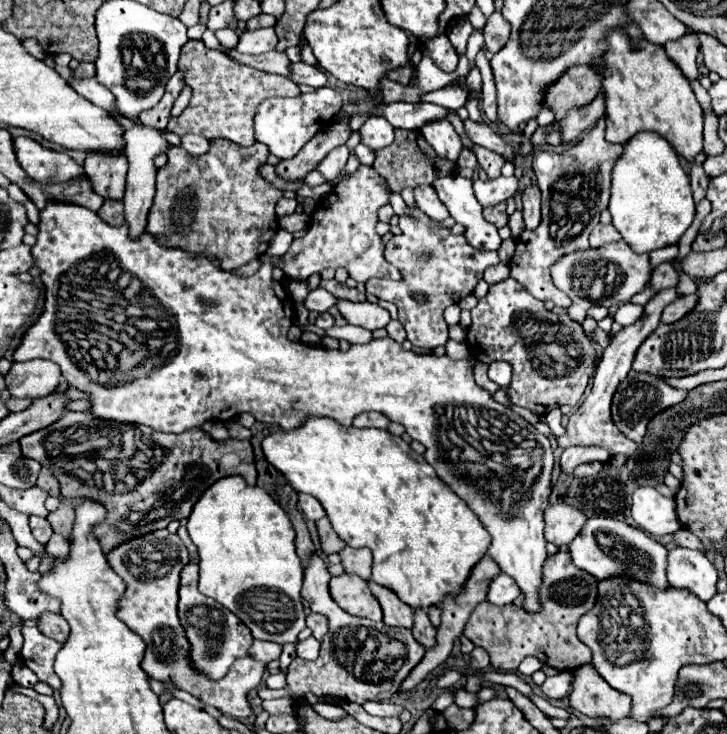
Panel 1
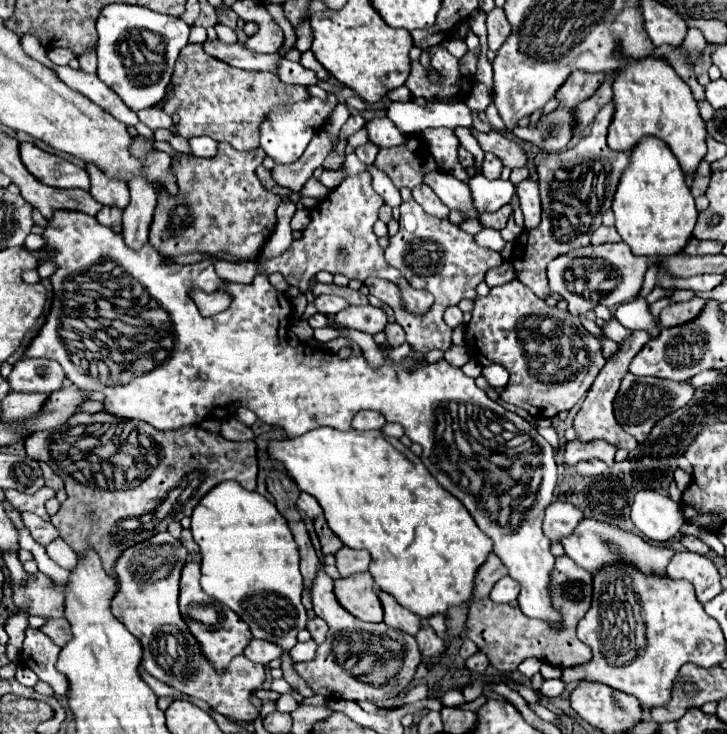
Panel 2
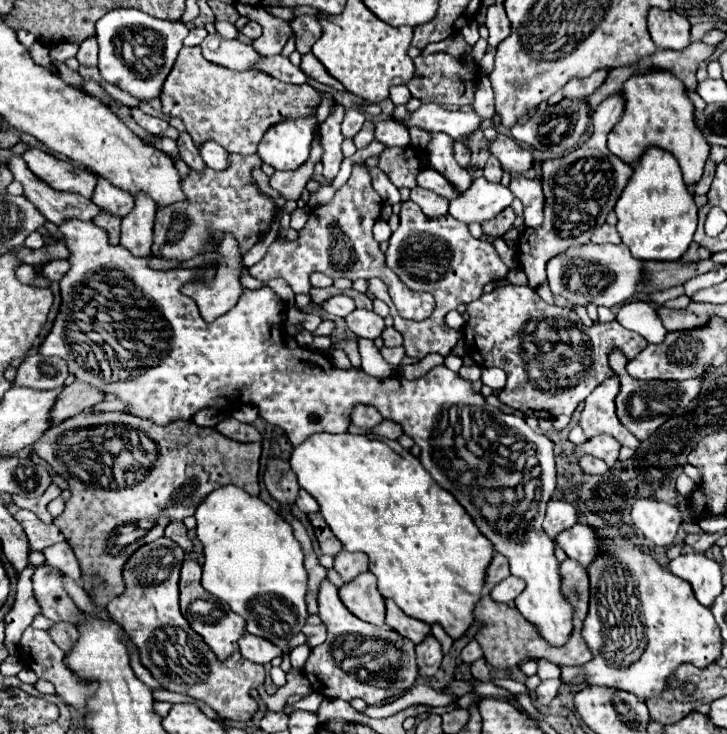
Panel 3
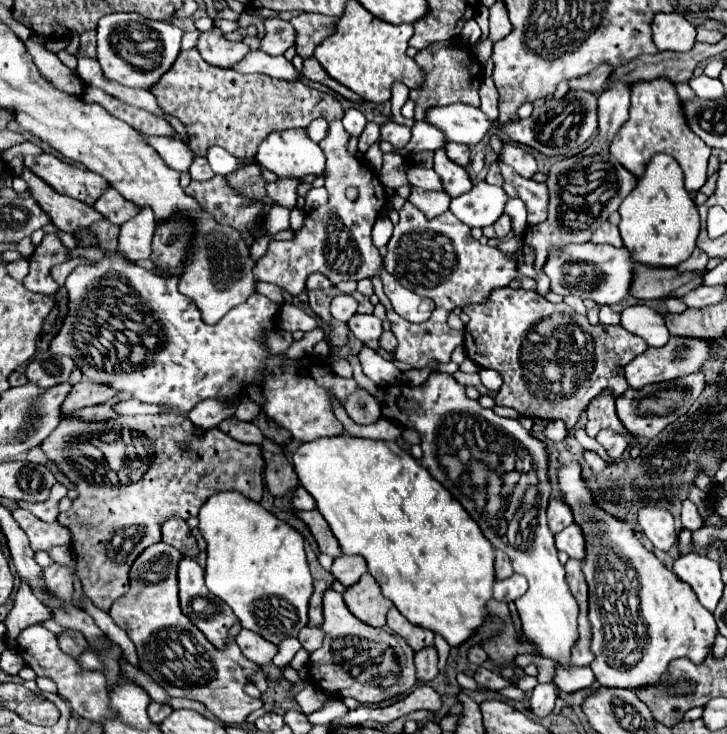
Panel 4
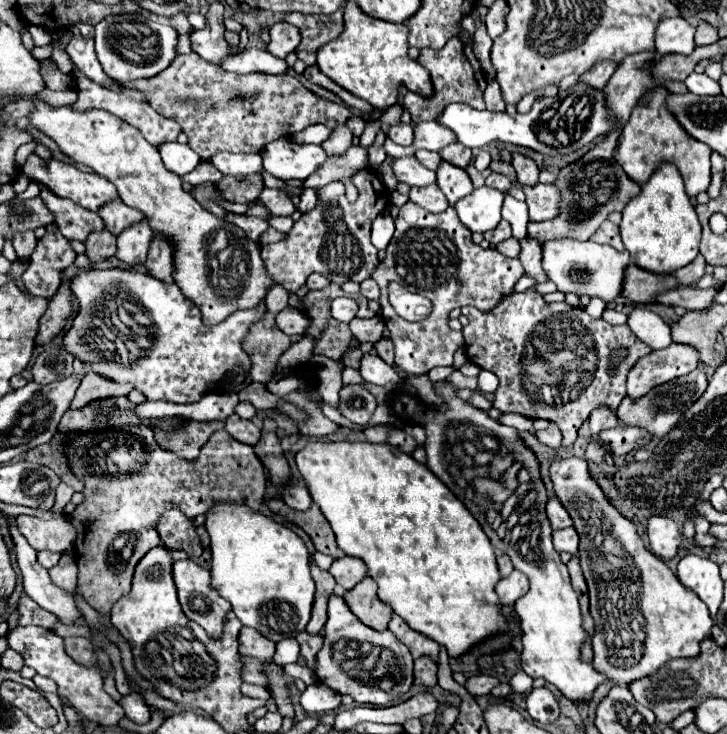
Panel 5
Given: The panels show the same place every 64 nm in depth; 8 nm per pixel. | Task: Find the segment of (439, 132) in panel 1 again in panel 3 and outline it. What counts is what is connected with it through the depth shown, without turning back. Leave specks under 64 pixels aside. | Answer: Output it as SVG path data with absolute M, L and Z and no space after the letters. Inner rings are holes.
M442 132L432 134L432 142L428 146L430 164L432 164L432 168L436 168L436 172L440 172L444 178L452 180L452 184L456 184L456 188L460 188L464 192L470 188L472 178L466 168L456 164L454 156L452 156L452 144L454 142L450 136L446 136Z

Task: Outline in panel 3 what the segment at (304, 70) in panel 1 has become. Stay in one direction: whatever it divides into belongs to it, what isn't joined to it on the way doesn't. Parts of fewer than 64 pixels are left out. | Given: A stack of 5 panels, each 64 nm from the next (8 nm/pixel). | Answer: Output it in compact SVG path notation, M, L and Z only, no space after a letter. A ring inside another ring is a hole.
M280 54L278 56L262 56L256 64L256 68L252 68L252 70L266 72L288 84L304 84L308 80L308 76L298 66L294 66L288 58L284 58Z

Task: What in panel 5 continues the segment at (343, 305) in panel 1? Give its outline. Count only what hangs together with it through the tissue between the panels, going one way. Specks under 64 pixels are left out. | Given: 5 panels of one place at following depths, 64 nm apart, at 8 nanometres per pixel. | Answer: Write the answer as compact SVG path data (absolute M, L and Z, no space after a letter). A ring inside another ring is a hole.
M374 316L370 320L360 320L360 318L354 318L350 322L350 330L352 334L360 340L360 342L370 342L370 344L376 344L380 338L382 338L382 330L384 330L384 322Z

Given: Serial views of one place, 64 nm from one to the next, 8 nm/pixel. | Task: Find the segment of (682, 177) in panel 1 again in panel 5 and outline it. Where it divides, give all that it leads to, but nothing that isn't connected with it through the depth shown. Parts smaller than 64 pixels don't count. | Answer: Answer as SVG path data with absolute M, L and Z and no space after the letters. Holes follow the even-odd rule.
M662 164L652 178L642 184L640 196L630 200L622 212L620 232L632 262L654 274L674 274L698 256L702 226L674 164Z

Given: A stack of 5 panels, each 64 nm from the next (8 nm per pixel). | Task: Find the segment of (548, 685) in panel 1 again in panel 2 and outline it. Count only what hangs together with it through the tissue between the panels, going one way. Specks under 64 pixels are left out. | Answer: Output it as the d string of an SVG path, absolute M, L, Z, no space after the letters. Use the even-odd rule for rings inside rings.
M544 680L542 688L540 688L540 694L546 696L546 698L556 698L560 696L564 690L564 682L562 680Z

